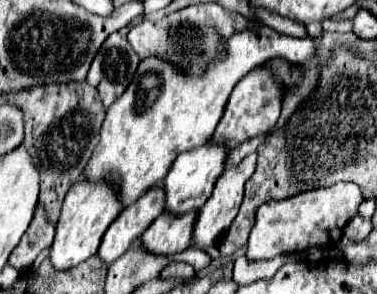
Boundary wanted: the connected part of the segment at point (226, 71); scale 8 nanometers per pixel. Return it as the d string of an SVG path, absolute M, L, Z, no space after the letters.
M257 25L253 29L233 33L225 43L225 57L207 63L207 69L197 77L173 67L167 59L143 59L137 67L133 83L125 89L125 95L121 95L121 99L107 109L107 117L101 127L101 143L93 151L85 167L85 175L101 179L117 173L121 179L123 205L131 205L137 197L165 179L173 159L181 151L199 147L213 137L213 131L223 117L227 99L241 77L271 59L301 63L313 53L315 45L311 37L295 39L265 25Z

